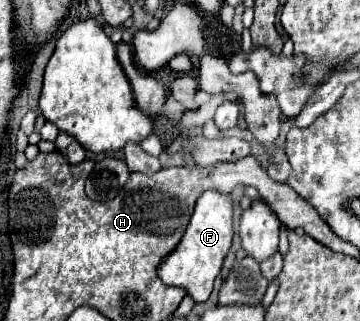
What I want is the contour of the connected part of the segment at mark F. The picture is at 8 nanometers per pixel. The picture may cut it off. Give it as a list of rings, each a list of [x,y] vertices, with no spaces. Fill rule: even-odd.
[[[207,190],[197,198],[191,222],[179,242],[179,246],[161,262],[157,274],[169,286],[183,286],[195,302],[207,302],[213,292],[213,282],[221,272],[223,260],[233,240],[233,198],[231,194],[219,194]]]

